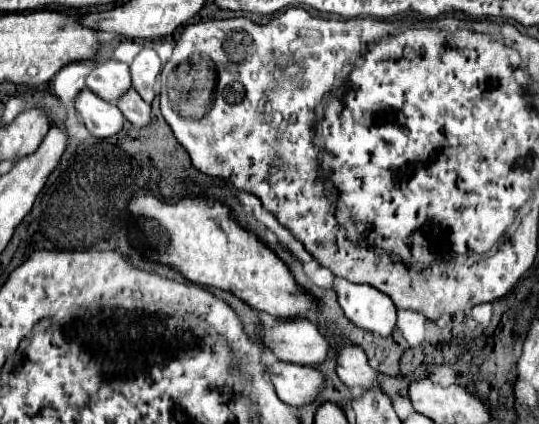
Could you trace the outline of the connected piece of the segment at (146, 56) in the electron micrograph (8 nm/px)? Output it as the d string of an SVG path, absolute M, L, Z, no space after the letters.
M144 46L136 54L134 62L130 64L130 76L132 76L132 88L148 104L154 100L152 86L154 86L154 80L158 74L160 74L160 58L150 46Z

